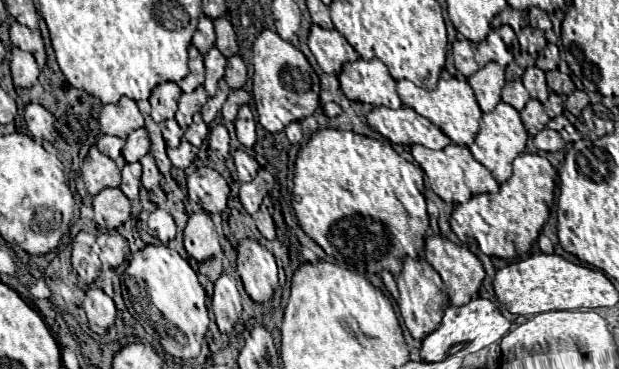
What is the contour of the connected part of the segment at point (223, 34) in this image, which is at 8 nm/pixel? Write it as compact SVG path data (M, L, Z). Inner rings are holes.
M224 17L214 21L216 27L216 47L222 51L224 57L236 55L238 53L238 41L236 41L236 33L232 29L232 23Z

